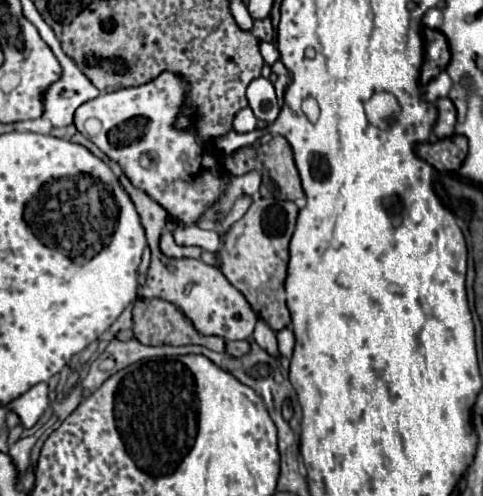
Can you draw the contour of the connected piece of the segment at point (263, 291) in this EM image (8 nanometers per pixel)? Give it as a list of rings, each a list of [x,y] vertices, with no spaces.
[[[255,197],[249,211],[231,225],[221,243],[219,269],[227,281],[245,295],[247,303],[259,319],[263,319],[275,333],[289,327],[291,315],[285,305],[285,277],[289,263],[289,241],[297,223],[299,207],[291,201],[275,201]]]

